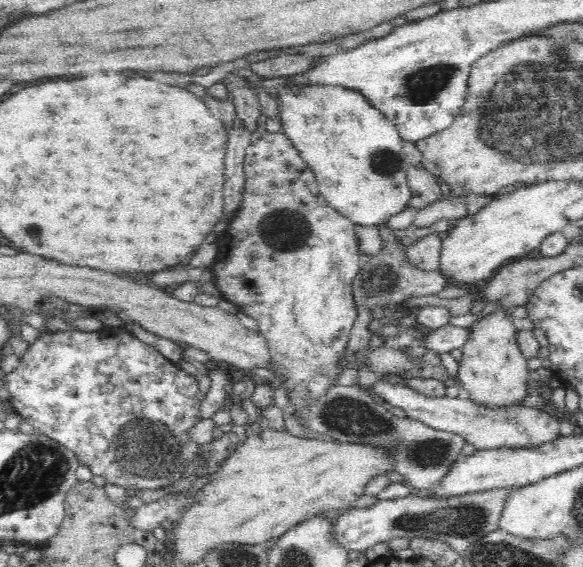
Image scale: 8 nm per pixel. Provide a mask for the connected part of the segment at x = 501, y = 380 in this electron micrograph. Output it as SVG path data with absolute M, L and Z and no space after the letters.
M501 306L489 314L483 314L477 322L473 322L468 330L467 340L462 346L462 359L458 368L459 380L462 382L462 388L465 394L471 399L481 404L489 406L515 405L519 400L523 400L529 394L530 384L527 381L527 359L522 355L519 348L519 332L521 327L510 310Z

